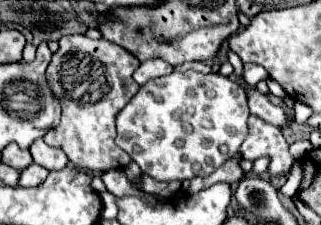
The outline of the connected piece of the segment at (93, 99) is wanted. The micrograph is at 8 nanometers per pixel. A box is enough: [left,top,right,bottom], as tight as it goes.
[43,34,139,174]

